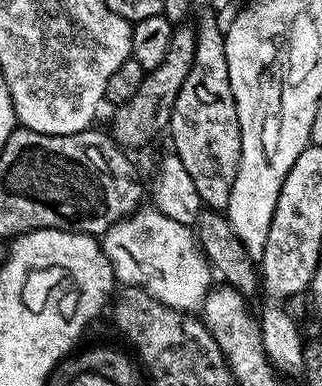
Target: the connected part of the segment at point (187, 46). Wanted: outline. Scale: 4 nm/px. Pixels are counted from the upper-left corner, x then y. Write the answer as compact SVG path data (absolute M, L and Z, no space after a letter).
M193 23L175 25L165 52L165 60L158 68L142 76L144 78L136 92L115 112L110 135L123 149L144 148L160 130L162 132L167 129L174 102L177 101L178 93L194 62L196 34L197 29Z

